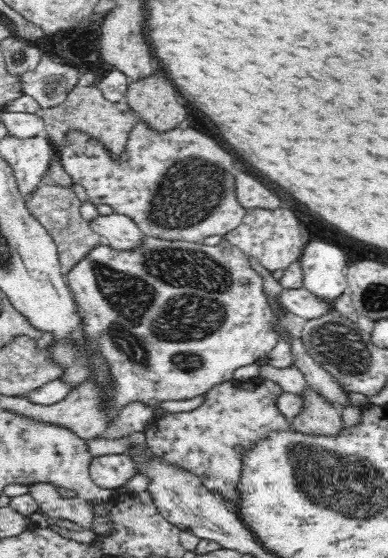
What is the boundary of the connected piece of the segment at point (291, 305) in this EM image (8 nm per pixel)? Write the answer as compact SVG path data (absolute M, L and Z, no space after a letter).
M282 288L280 291L279 303L283 308L290 312L290 314L305 317L308 320L315 317L328 314L332 311L333 305L328 304L322 300L318 300L316 296L312 295L306 288Z

